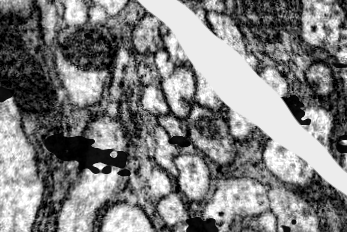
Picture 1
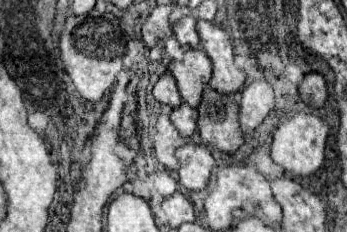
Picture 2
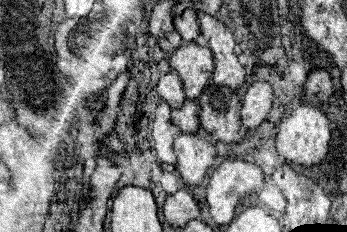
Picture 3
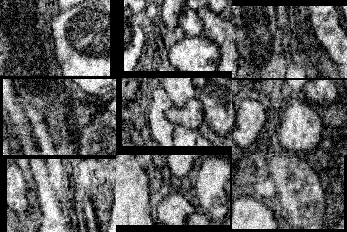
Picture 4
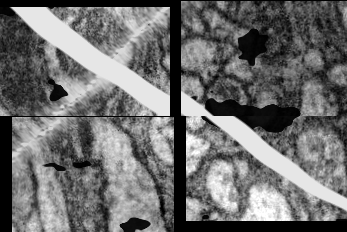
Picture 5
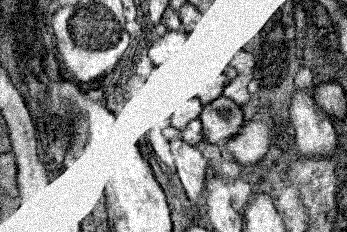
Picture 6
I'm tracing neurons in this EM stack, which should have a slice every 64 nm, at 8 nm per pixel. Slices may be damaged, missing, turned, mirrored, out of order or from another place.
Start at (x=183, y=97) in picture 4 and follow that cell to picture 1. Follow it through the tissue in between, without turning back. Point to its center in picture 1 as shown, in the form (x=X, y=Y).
(x=153, y=102)

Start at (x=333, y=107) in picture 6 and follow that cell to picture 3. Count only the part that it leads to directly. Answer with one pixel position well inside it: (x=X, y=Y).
(x=319, y=88)

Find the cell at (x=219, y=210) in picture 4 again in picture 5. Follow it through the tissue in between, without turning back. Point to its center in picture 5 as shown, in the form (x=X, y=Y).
(x=221, y=180)

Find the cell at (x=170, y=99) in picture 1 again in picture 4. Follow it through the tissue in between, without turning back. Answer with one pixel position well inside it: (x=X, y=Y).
(x=198, y=57)

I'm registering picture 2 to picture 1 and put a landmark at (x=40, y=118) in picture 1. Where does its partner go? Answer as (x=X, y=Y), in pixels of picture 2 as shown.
(x=46, y=112)

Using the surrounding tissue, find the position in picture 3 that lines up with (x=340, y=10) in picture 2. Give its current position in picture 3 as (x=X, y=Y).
(x=343, y=6)

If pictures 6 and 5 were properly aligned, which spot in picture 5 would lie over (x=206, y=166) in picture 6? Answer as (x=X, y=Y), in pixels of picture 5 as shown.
(x=207, y=149)

